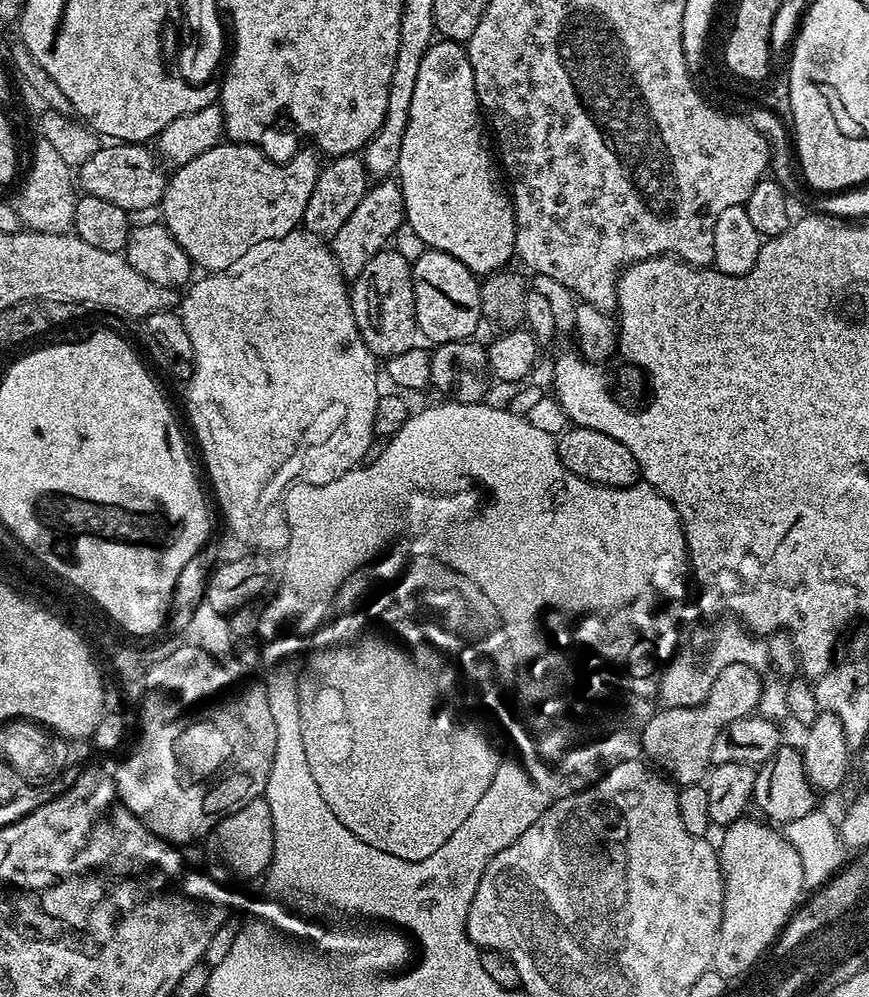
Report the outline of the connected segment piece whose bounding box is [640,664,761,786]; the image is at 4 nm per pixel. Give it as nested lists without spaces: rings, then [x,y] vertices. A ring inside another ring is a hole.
[[[731,664],[714,678],[710,694],[698,706],[653,711],[650,722],[646,722],[642,730],[641,753],[669,781],[680,786],[701,783],[713,765],[714,738],[718,738],[720,731],[730,722],[745,719],[759,709],[756,707],[760,704],[760,675],[757,669],[745,664]]]

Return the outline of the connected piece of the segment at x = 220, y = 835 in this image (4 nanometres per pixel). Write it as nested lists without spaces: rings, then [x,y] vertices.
[[[251,800],[242,806],[242,810],[234,810],[206,837],[207,867],[217,881],[228,882],[231,876],[241,876],[247,882],[254,876],[267,873],[268,863],[274,854],[274,822],[270,818],[270,806],[263,800]]]

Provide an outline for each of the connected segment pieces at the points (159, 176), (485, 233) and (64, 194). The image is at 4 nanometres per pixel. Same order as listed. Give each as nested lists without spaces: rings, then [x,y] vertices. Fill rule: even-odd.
[[[112,142],[100,147],[90,162],[78,169],[79,187],[87,195],[114,202],[114,206],[129,214],[140,212],[143,208],[155,209],[164,198],[166,172],[160,169],[161,161],[157,153],[153,149],[152,153],[148,148],[151,147],[127,142]]]
[[[437,39],[428,47],[426,54],[422,54],[422,63],[418,65],[418,78],[414,81],[414,99],[410,102],[409,121],[406,123],[406,132],[402,137],[398,183],[404,199],[404,219],[407,227],[412,227],[413,234],[424,243],[424,246],[442,250],[446,254],[454,254],[454,258],[458,258],[458,262],[462,262],[462,266],[466,266],[480,278],[489,277],[491,274],[501,271],[507,265],[504,263],[510,258],[513,259],[516,250],[516,219],[512,213],[510,192],[502,179],[501,169],[494,159],[493,149],[490,144],[490,149],[488,149],[488,144],[484,141],[484,132],[486,136],[486,124],[482,119],[482,109],[474,86],[474,70],[470,66],[467,47],[455,40]]]
[[[42,135],[35,137],[32,166],[23,182],[14,207],[25,229],[46,234],[71,233],[78,188],[73,169],[63,161],[57,150]]]

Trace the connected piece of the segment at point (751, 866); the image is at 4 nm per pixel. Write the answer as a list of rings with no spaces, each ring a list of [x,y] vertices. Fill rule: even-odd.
[[[736,820],[723,829],[724,837],[721,838],[720,844],[718,840],[720,873],[724,876],[724,905],[711,971],[725,978],[740,976],[743,972],[744,976],[761,963],[762,957],[773,947],[785,924],[796,912],[802,900],[800,895],[806,891],[802,858],[799,857],[798,850],[787,840],[779,827],[760,820]]]

